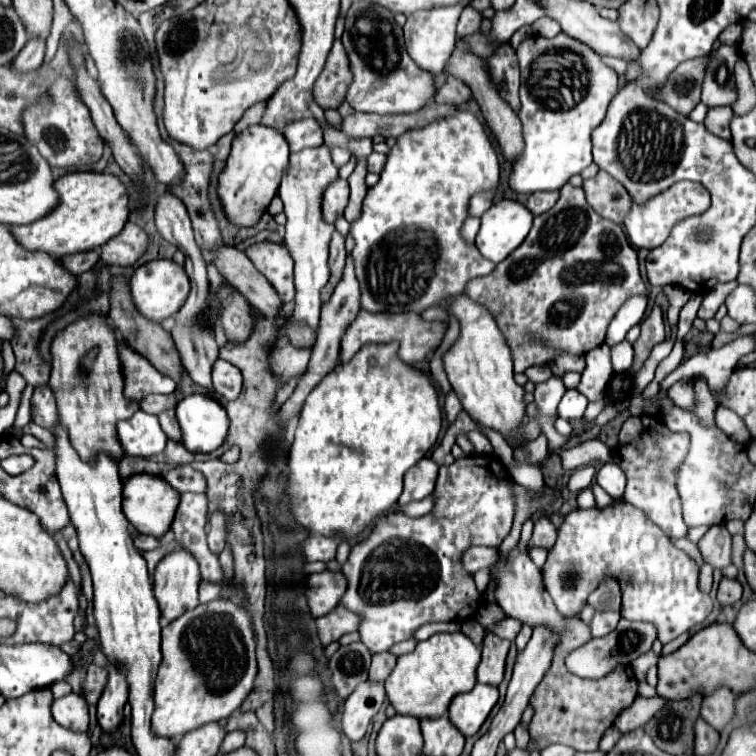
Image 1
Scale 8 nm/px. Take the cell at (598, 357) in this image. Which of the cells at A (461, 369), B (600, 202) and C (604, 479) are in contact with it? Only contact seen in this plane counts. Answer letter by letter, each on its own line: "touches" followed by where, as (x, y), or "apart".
A: apart
B: apart
C: apart

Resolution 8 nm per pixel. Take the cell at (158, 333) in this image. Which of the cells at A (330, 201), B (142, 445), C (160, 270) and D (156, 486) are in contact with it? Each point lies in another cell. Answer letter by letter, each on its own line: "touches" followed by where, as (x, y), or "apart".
A: apart
B: apart
C: touches (139, 310)
D: apart

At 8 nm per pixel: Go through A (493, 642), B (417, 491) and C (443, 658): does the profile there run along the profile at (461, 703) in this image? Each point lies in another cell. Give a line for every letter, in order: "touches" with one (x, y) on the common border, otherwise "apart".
A: touches (487, 684)
B: apart
C: touches (459, 694)

